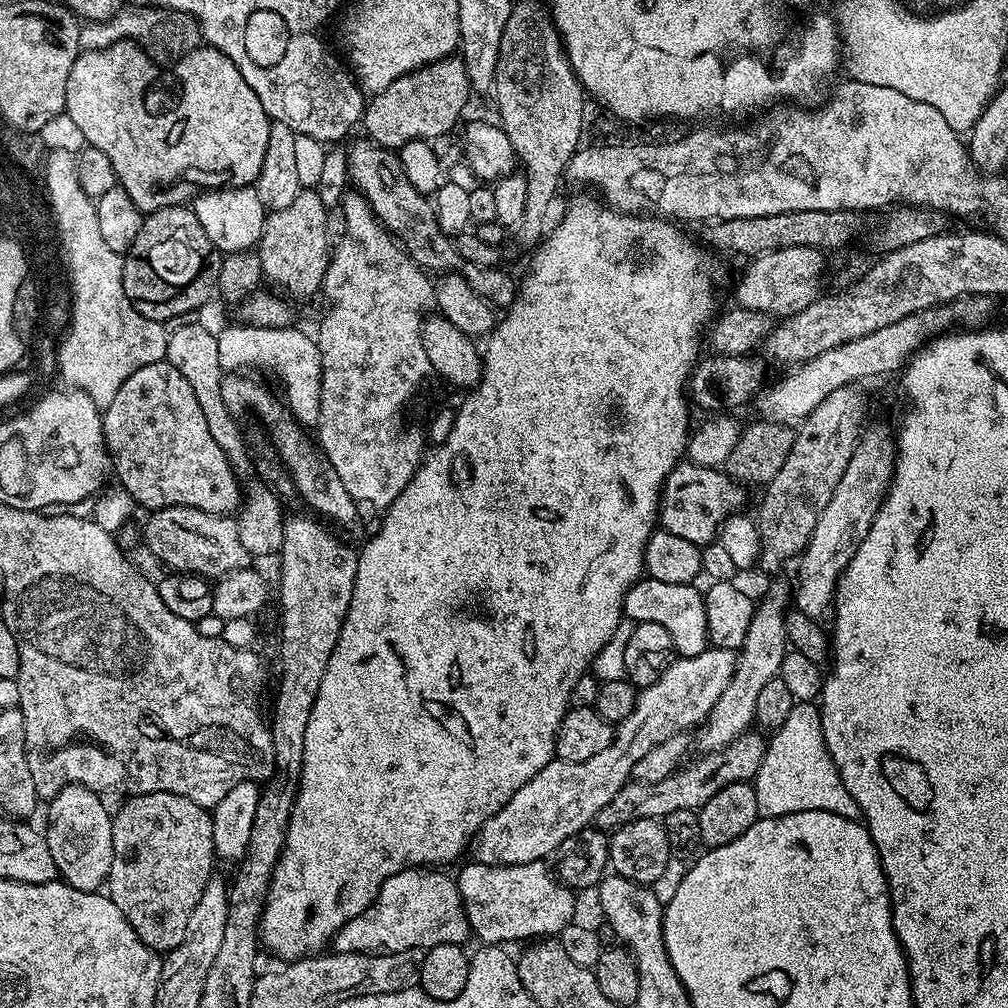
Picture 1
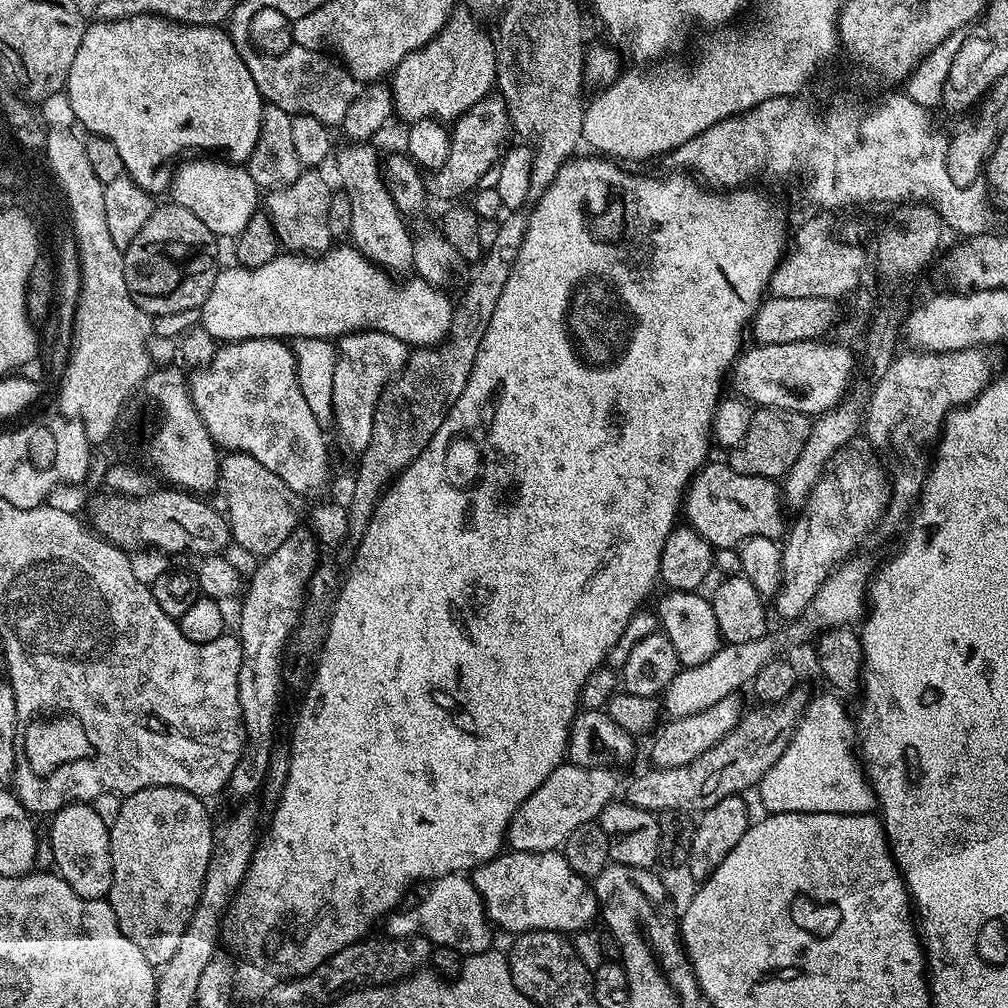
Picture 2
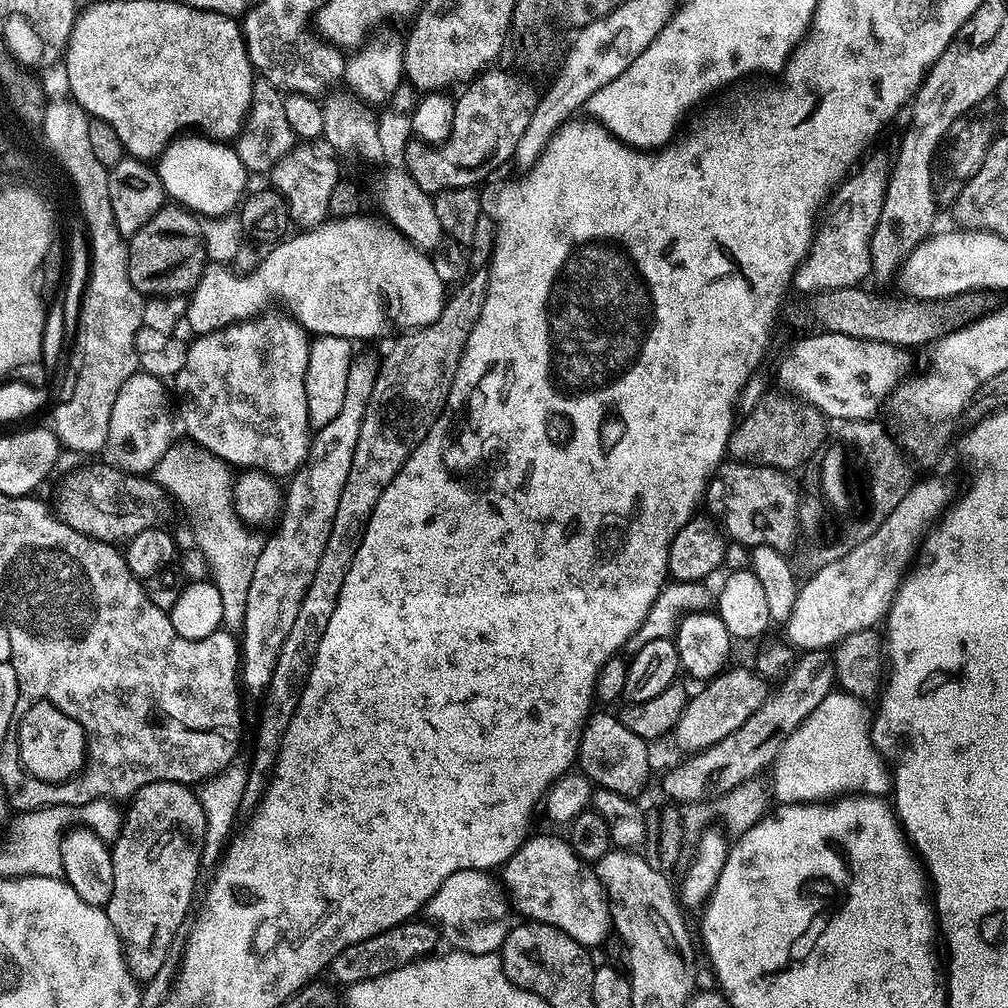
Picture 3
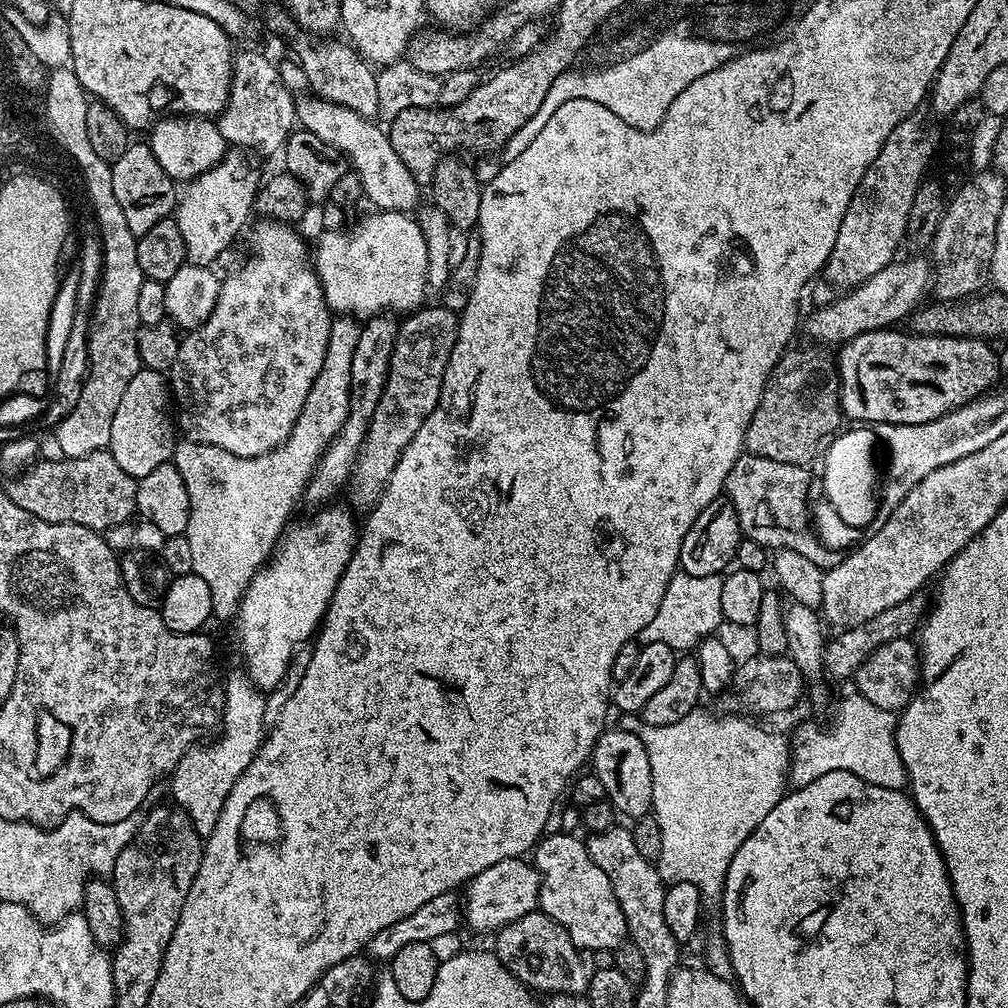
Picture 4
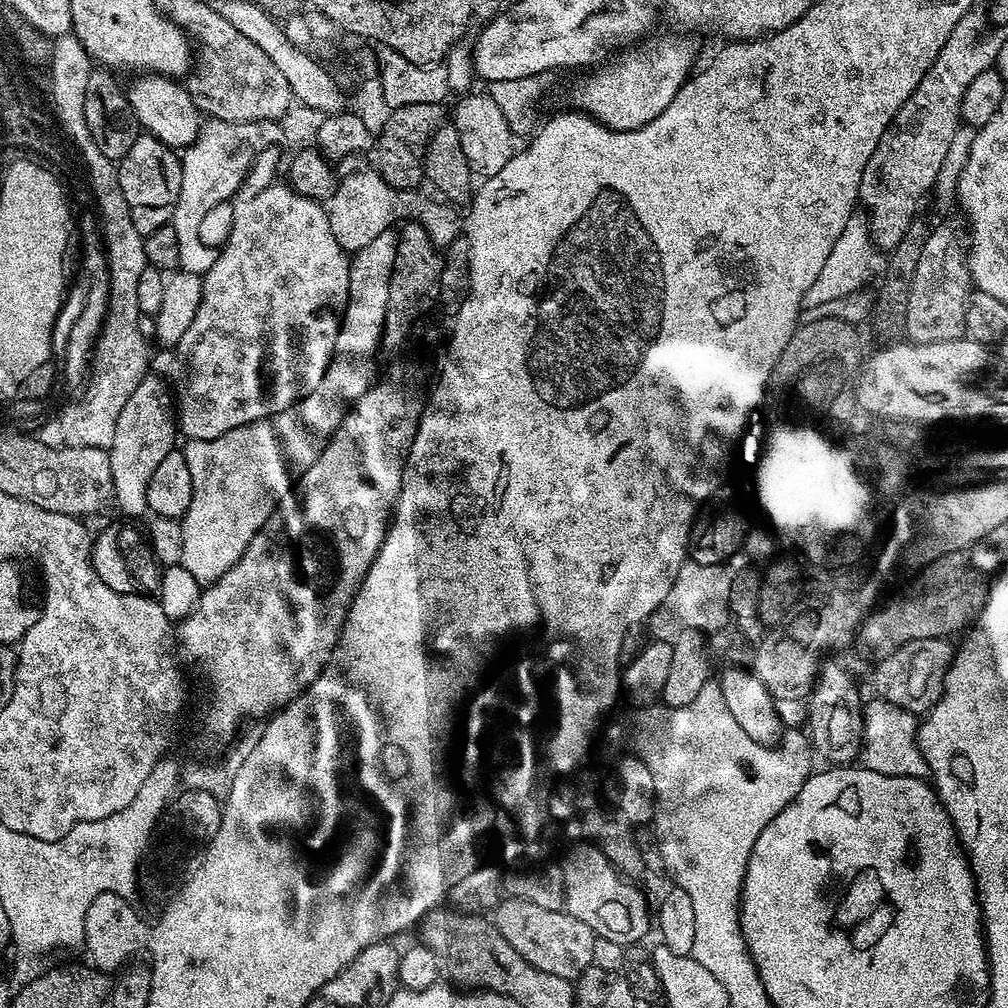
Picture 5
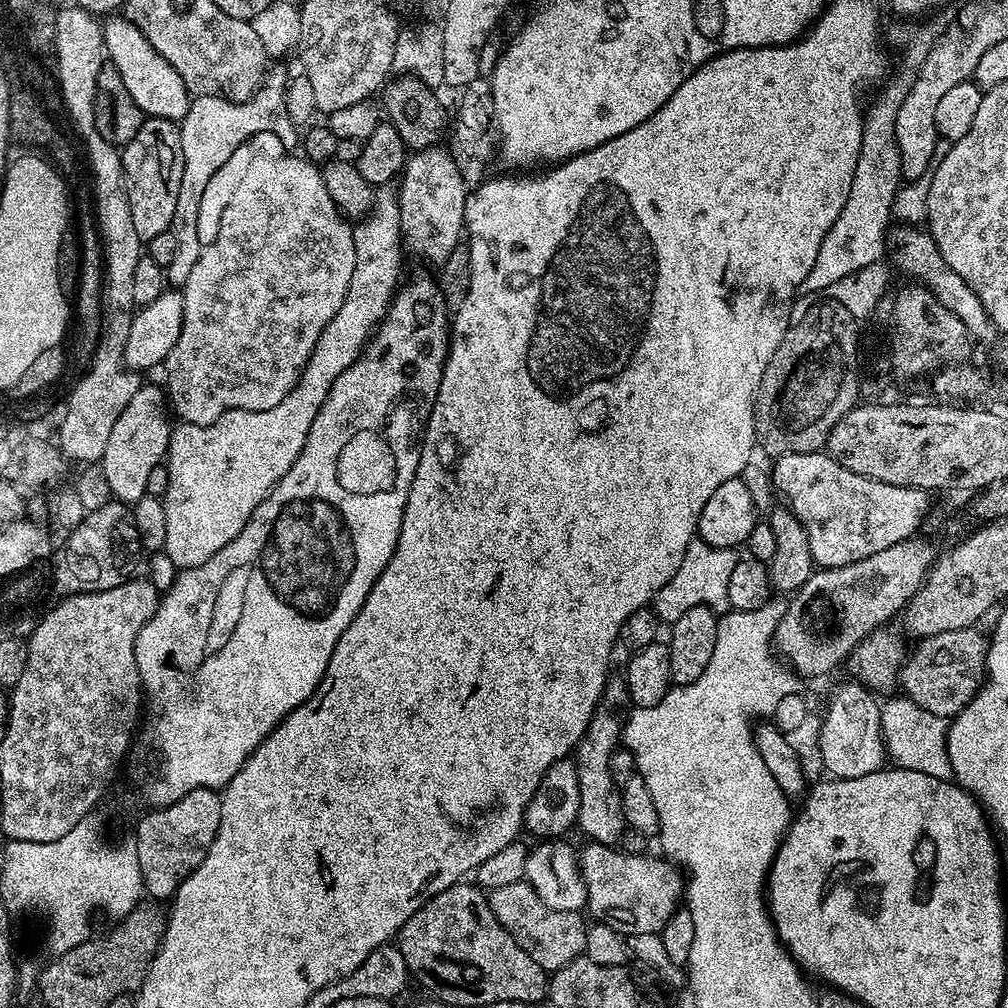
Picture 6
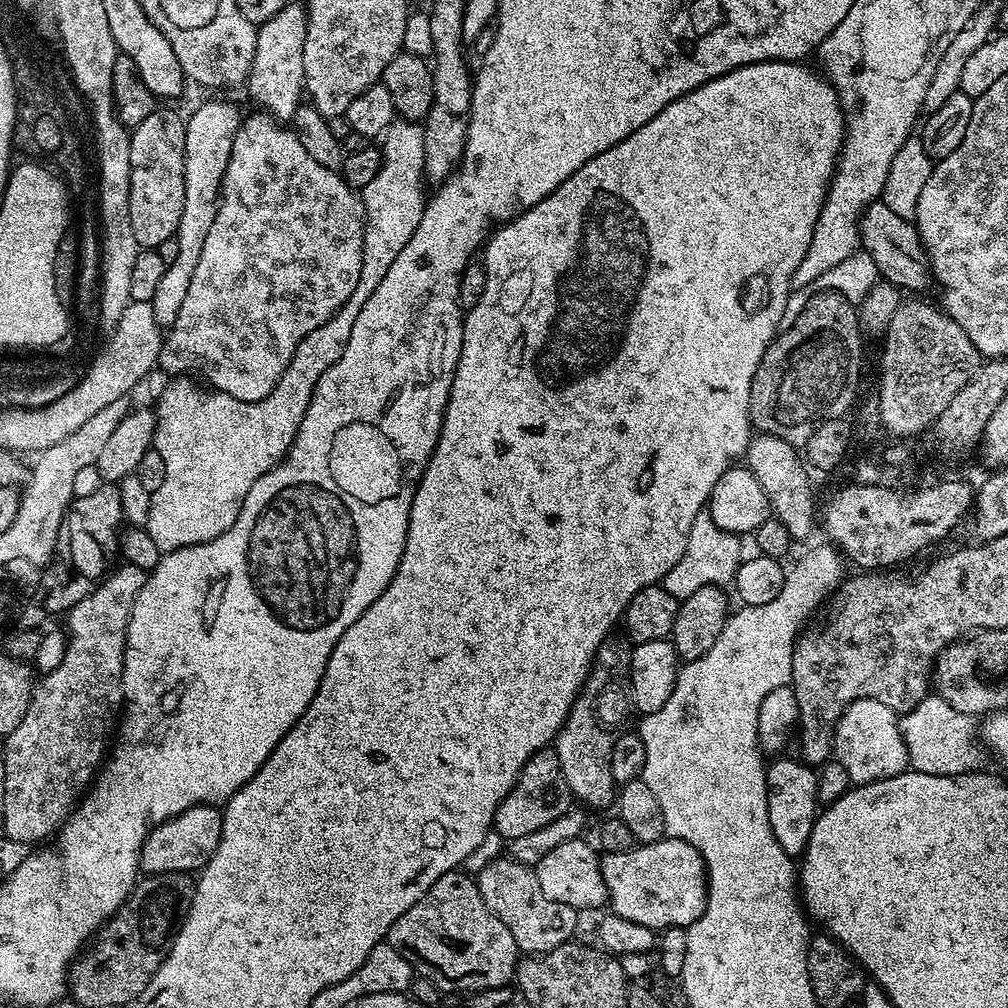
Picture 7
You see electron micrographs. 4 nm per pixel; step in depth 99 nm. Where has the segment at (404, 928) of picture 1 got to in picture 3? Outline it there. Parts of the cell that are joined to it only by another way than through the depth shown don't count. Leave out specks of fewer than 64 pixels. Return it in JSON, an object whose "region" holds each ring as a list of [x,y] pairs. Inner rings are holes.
{"region":[[[478,868],[458,870],[438,886],[438,890],[427,902],[426,912],[431,921],[440,929],[440,935],[449,940],[458,952],[470,954],[499,953],[504,939],[508,936],[510,921],[510,896],[499,879],[491,871]]]}

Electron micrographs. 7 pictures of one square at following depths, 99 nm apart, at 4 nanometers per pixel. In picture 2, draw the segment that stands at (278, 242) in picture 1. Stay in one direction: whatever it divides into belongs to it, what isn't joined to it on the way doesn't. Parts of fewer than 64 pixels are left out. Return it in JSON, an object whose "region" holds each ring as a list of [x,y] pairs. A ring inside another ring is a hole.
{"region":[[[304,170],[284,188],[267,193],[266,211],[272,217],[276,238],[289,253],[323,254],[333,247],[334,238],[326,226],[333,189],[319,176],[319,171]]]}

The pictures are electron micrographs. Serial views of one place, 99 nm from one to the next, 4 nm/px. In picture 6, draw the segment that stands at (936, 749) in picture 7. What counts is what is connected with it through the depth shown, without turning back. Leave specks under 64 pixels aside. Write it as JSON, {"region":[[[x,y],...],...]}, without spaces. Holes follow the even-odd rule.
{"region":[[[903,694],[880,704],[880,721],[884,735],[884,751],[895,767],[918,770],[918,774],[930,774],[930,778],[952,780],[952,767],[948,757],[948,724],[945,717],[922,710]]]}

